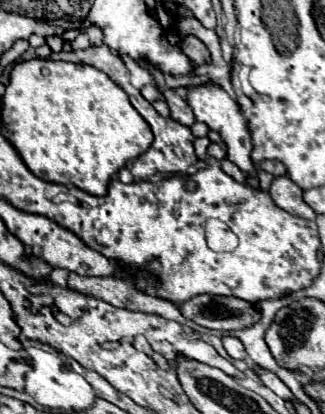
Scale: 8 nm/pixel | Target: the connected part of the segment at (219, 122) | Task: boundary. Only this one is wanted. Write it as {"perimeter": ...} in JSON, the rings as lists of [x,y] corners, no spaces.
{"perimeter":[[[202,83],[202,85],[196,85],[194,89],[188,91],[186,95],[186,103],[192,107],[194,115],[196,115],[196,121],[202,121],[206,123],[212,131],[220,133],[222,141],[226,143],[228,147],[228,159],[238,165],[244,173],[248,175],[256,175],[256,167],[250,159],[250,151],[252,151],[252,141],[250,141],[250,133],[248,133],[248,125],[246,125],[246,119],[240,111],[240,105],[216,83]]]}

